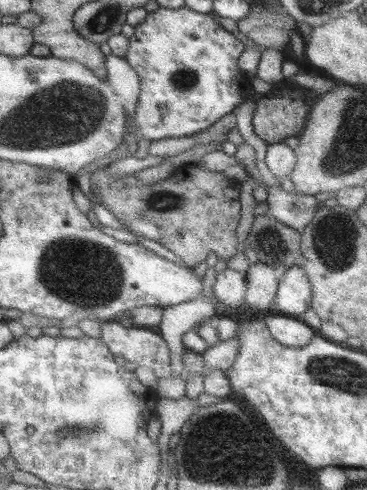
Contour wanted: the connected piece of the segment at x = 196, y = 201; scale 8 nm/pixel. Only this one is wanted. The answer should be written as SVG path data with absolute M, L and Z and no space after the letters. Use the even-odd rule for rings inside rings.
M181 159L178 169L168 179L155 184L145 184L136 174L115 176L111 174L111 169L108 167L98 168L91 174L90 189L97 195L101 204L115 213L122 225L128 227L133 234L160 243L171 250L190 269L204 262L210 253L227 262L239 253L238 249L240 249L236 229L242 217L242 203L238 198L241 181L230 179L224 173L210 171L207 167L193 170L194 174L190 174L185 170L188 164L189 161Z

